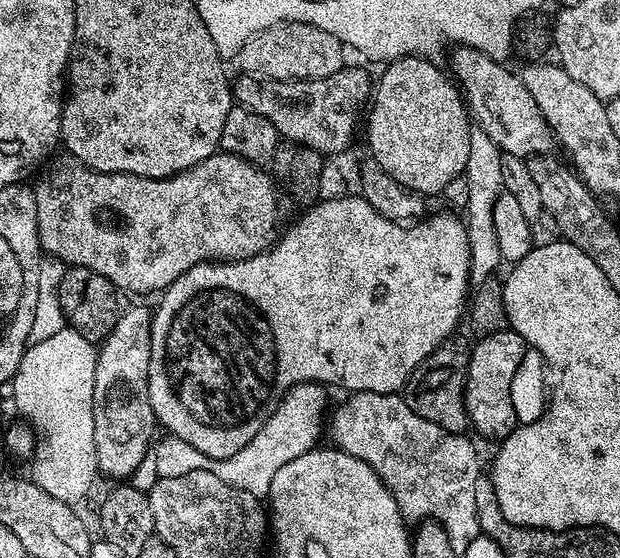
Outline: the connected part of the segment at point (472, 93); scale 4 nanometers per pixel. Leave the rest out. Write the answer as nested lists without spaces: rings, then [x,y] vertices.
[[[457,45],[454,50],[452,76],[459,82],[476,124],[500,147],[501,152],[522,159],[534,153],[550,152],[555,141],[549,132],[549,124],[543,119],[535,99],[531,99],[520,76],[512,73],[508,64],[492,61],[478,49]]]

